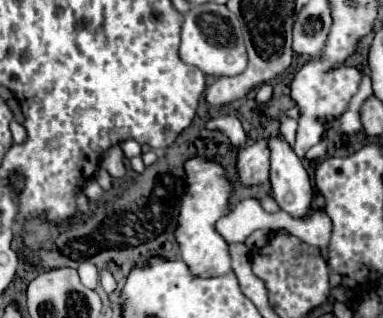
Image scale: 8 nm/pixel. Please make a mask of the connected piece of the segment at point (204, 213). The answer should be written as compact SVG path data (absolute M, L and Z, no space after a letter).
M204 155L192 157L184 163L186 175L186 193L180 197L180 213L178 225L174 229L174 239L180 247L182 259L190 265L190 271L200 277L210 275L226 275L232 271L230 267L230 249L226 239L216 231L216 221L230 213L230 195L234 189L234 181L228 177L226 169Z

